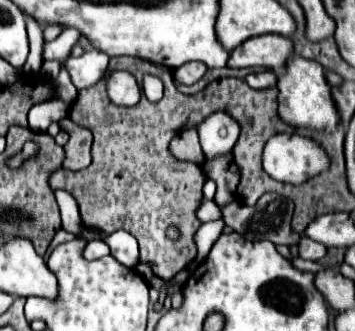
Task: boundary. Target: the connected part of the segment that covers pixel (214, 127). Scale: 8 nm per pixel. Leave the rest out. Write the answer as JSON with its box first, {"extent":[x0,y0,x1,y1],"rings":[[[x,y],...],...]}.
{"extent":[196,111,240,159],"rings":[[[216,111],[208,115],[196,129],[206,159],[212,159],[216,155],[228,153],[234,147],[240,133],[240,123],[232,121],[228,113]]]}

